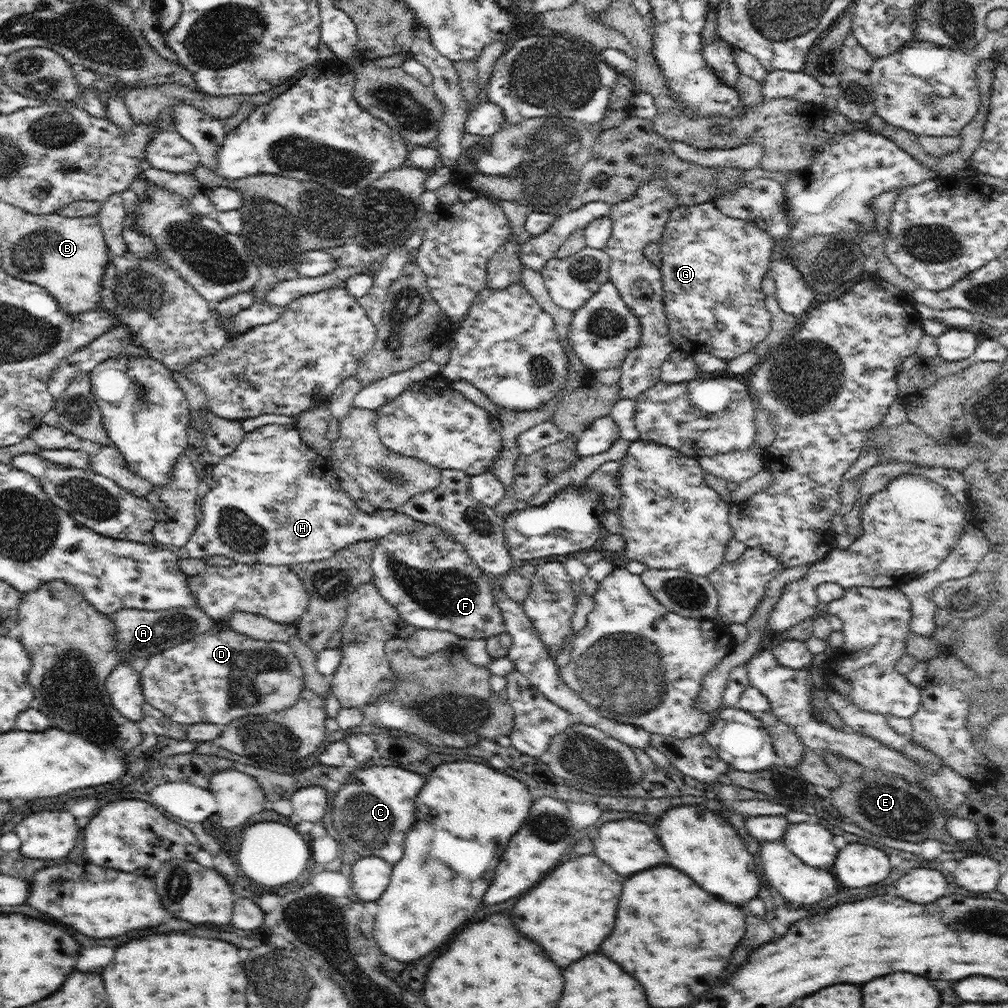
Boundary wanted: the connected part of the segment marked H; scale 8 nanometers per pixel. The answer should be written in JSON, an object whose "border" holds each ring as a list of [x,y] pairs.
{"border":[[[267,424],[247,432],[232,454],[212,466],[214,485],[201,502],[202,521],[184,548],[190,558],[206,559],[219,554],[240,564],[292,565],[322,561],[356,541],[373,541],[387,534],[405,534],[417,530],[419,521],[398,510],[377,508],[372,514],[359,510],[357,503],[340,489],[337,472],[329,458],[310,448],[294,425]]]}

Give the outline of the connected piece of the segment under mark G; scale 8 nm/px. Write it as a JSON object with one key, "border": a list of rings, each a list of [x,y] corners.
{"border":[[[706,201],[672,209],[659,244],[663,302],[676,351],[689,355],[708,352],[729,361],[758,348],[772,328],[771,315],[766,308],[767,295],[761,288],[773,256],[774,240],[770,234],[753,222],[726,216],[712,201]]]}

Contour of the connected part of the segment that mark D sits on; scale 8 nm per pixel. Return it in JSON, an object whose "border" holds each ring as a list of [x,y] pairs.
{"border":[[[217,621],[210,630],[161,653],[149,655],[139,675],[145,702],[164,712],[174,722],[186,726],[208,722],[224,728],[241,717],[288,710],[294,706],[304,686],[300,662],[286,642],[250,638],[232,630],[226,621]]]}

